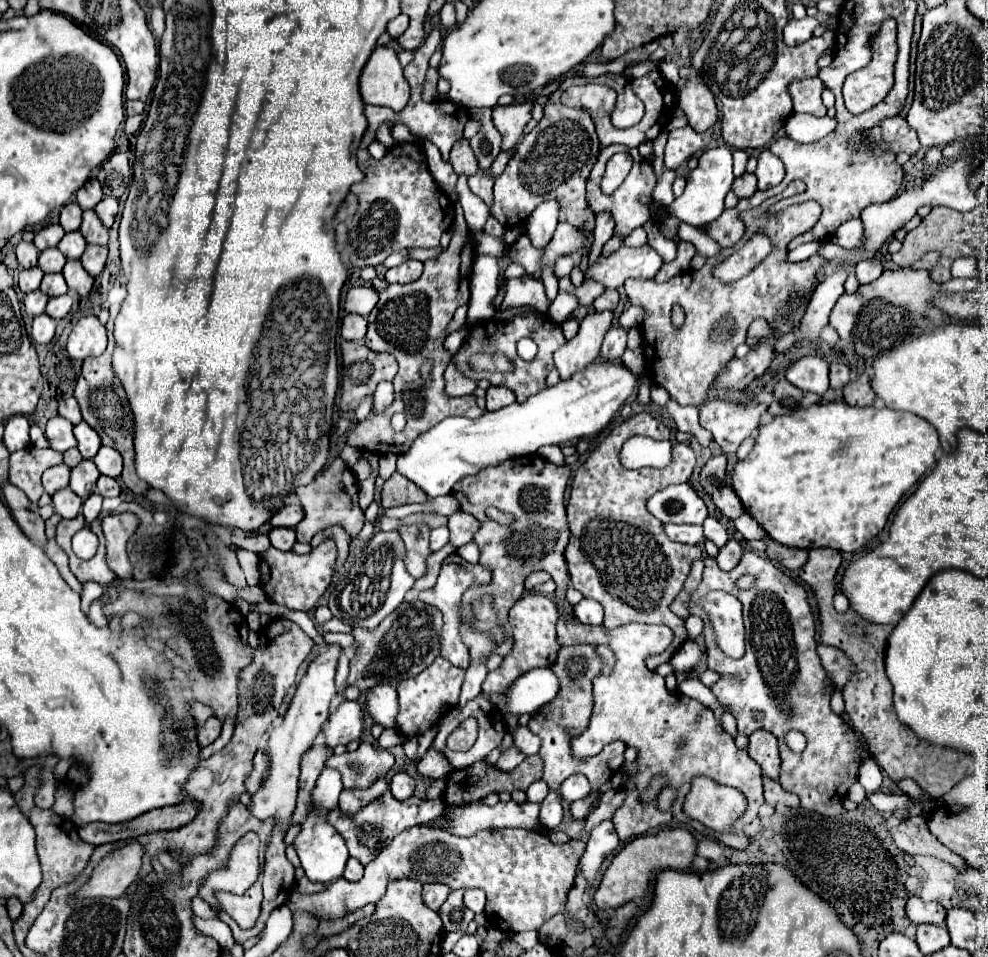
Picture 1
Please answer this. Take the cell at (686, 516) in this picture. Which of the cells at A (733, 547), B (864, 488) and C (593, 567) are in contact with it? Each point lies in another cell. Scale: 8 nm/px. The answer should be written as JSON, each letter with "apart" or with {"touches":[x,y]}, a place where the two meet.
{"A":"apart","B":"apart","C":{"touches":[654,493]}}

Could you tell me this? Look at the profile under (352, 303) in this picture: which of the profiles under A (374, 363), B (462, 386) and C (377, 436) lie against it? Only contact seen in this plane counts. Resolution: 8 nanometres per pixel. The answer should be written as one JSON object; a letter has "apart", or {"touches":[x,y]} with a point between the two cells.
{"A":"apart","B":"apart","C":{"touches":[375,305]}}

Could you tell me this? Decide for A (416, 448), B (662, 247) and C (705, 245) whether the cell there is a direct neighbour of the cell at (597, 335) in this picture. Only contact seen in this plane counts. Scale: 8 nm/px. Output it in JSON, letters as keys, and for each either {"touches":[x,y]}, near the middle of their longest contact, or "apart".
{"A":{"touches":[580,371]},"B":"apart","C":"apart"}

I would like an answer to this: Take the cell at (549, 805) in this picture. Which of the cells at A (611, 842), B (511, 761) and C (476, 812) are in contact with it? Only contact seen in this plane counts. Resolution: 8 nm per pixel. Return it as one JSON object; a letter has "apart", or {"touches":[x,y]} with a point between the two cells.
{"A":"apart","B":"apart","C":{"touches":[539,817]}}

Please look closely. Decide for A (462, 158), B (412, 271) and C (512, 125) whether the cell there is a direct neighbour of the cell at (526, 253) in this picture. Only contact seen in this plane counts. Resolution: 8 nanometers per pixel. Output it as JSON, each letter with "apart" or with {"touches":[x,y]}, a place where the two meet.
{"A":"apart","B":"apart","C":"apart"}

